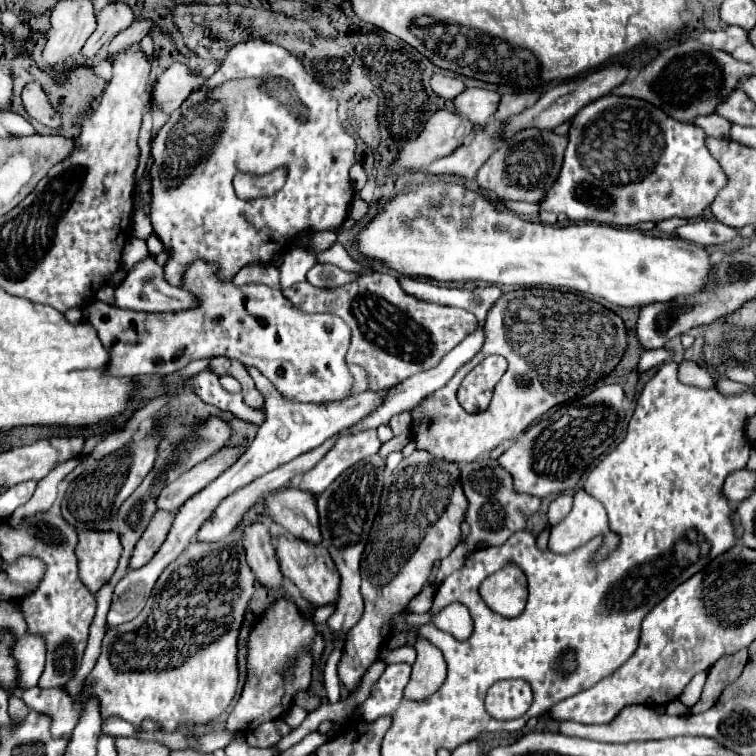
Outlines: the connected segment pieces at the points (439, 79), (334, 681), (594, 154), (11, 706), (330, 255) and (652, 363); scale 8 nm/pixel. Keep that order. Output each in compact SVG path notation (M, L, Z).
M434 75L432 77L432 91L444 99L454 99L466 89L466 85L460 79L454 77L444 77L444 75Z
M336 641L328 661L326 661L326 667L324 667L324 687L326 687L326 697L330 703L338 703L340 701L340 679L338 679L338 673L336 673L336 667L338 667L338 661L340 661L340 655L342 655L342 643Z
M606 95L582 107L572 119L570 143L564 157L564 167L556 183L542 199L542 211L566 213L570 221L596 221L616 227L632 227L642 221L664 221L670 217L698 219L712 205L720 187L726 183L724 171L704 147L704 131L690 123L670 119L658 107L642 99Z
M10 695L10 701L8 701L8 713L14 715L14 719L22 719L26 713L28 713L28 707L24 705L24 701L16 695Z
M336 241L330 249L320 251L320 253L316 255L316 259L318 259L318 263L332 263L332 265L344 267L346 271L360 271L360 273L366 273L366 267L364 267L364 265L358 265L338 241Z
M666 347L648 349L648 351L644 351L644 355L640 357L638 371L642 373L642 371L648 371L648 369L652 369L652 367L656 367L656 365L662 365L662 363L668 361L672 355L674 355L674 351L670 351L670 349L666 349Z

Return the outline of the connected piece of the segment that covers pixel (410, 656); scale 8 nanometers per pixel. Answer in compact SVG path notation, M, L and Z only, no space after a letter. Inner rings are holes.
M406 645L406 647L400 647L400 649L394 649L394 651L388 651L388 649L382 649L378 659L384 659L386 663L412 663L416 661L416 649L412 649L412 645Z

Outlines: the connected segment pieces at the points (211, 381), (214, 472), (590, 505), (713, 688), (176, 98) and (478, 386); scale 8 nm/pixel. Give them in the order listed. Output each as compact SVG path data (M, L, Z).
M200 371L200 373L184 379L184 385L188 385L204 403L210 403L222 411L230 411L240 421L252 423L256 427L260 427L264 423L264 417L266 417L264 409L252 409L244 403L240 393L224 391L218 377L212 375L210 371Z
M222 447L206 461L194 465L180 479L170 483L170 487L164 487L158 499L158 507L170 513L178 511L192 495L196 495L200 489L204 489L208 483L220 477L230 465L234 465L244 451L246 447Z
M580 489L574 495L574 507L570 515L550 529L548 549L552 549L554 553L568 553L606 531L608 517L602 503Z
M740 649L740 651L732 653L732 655L720 657L720 659L714 663L714 667L710 669L710 675L708 675L708 679L706 679L702 697L700 697L700 701L692 707L692 713L702 713L702 711L710 709L710 707L716 703L718 695L722 693L722 689L724 689L726 685L730 685L730 683L742 673L746 661L748 661L748 649Z
M172 63L154 83L154 109L162 111L164 115L178 109L190 93L202 89L206 77L190 71L184 63Z
M488 357L480 365L472 369L472 373L464 379L458 399L460 405L468 413L478 413L484 411L492 399L492 391L500 377L506 371L506 359L504 357Z

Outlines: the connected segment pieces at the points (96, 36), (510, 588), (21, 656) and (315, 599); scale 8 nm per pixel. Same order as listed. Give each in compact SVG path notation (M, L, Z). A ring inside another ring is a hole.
M122 1L106 3L98 13L98 27L90 35L90 39L82 47L82 55L86 59L92 59L112 37L116 37L120 31L124 31L134 21L134 13L130 5Z
M506 565L504 569L490 575L480 585L480 595L484 603L502 617L518 617L526 607L528 585L524 573L516 565Z
M22 635L12 645L12 657L16 661L16 687L6 689L8 693L20 693L28 687L34 687L44 671L46 663L46 651L40 637L34 635Z
M280 535L278 543L276 543L276 553L278 553L278 561L280 561L280 569L282 569L284 577L288 577L300 589L300 595L308 603L312 603L314 607L324 607L324 605L338 601L340 575L338 575L338 569L334 565L332 557L328 555L328 551L324 547L300 543L300 539L294 539L290 535Z

